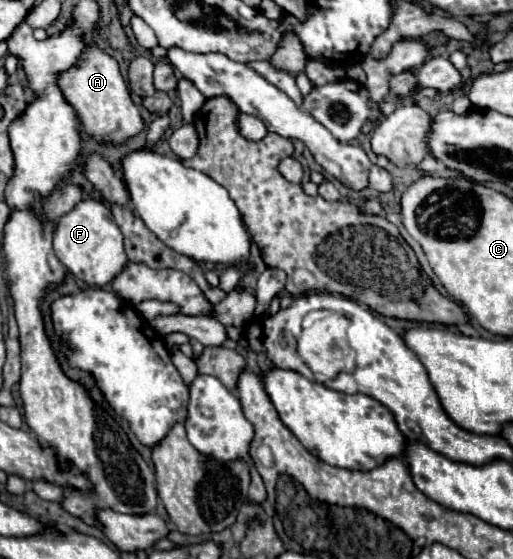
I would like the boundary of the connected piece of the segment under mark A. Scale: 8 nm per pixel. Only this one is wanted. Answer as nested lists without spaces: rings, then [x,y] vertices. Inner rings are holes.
[[[88,45],[86,53],[78,61],[72,71],[60,75],[60,87],[72,107],[78,111],[78,117],[86,129],[86,133],[100,145],[122,145],[128,139],[136,137],[142,129],[142,117],[134,101],[130,99],[130,91],[120,75],[116,59],[106,55],[96,45]]]

